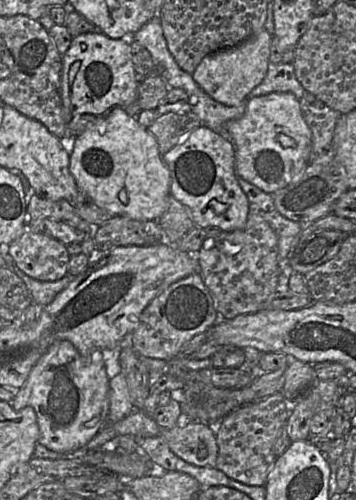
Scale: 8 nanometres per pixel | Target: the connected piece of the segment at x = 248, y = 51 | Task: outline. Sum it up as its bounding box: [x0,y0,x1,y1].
[192,28,271,107]

